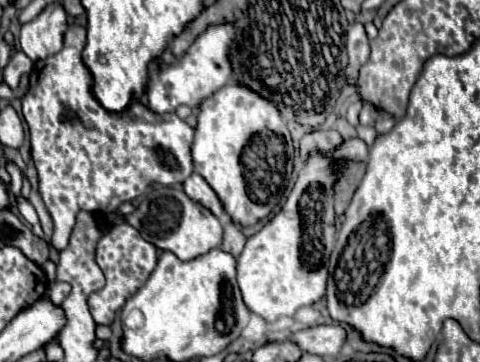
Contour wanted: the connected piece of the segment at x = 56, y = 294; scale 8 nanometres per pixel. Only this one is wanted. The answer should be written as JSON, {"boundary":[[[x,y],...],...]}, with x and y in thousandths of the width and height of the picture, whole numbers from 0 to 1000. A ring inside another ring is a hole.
{"boundary":[[[129,776],[104,782],[104,826],[108,826],[113,843],[125,843],[138,826],[142,809],[146,809],[146,787],[142,782],[129,782]]]}

